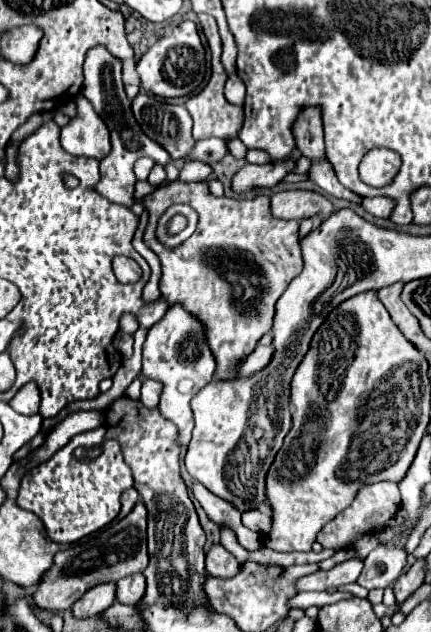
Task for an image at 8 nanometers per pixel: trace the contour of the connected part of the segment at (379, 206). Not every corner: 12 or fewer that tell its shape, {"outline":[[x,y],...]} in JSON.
{"outline":[[363,198],[363,206],[375,218],[387,218],[395,202],[389,198]]}

